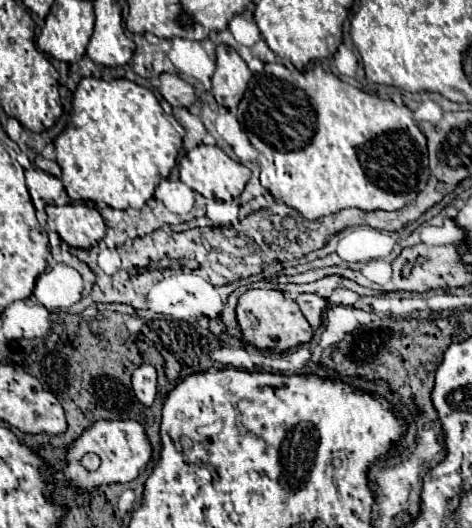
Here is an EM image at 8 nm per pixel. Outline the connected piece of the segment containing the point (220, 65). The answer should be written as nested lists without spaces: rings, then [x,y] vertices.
[[[218,44],[216,50],[216,72],[212,76],[212,96],[224,108],[236,108],[252,72],[238,52],[226,44]]]

